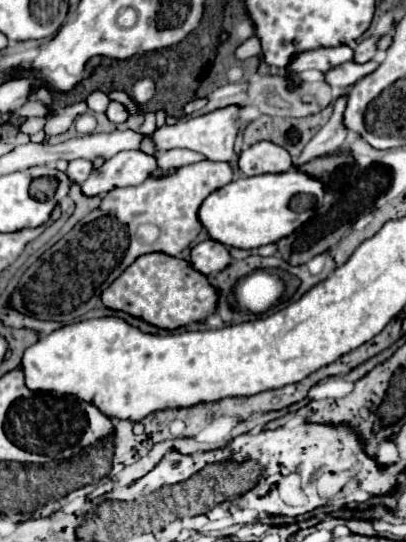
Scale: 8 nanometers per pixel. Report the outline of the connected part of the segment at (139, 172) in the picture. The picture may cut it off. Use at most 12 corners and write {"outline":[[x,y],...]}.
{"outline":[[139,150],[121,152],[81,184],[87,198],[137,186],[157,168]]}

